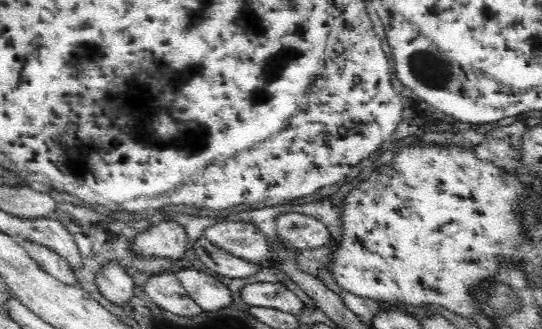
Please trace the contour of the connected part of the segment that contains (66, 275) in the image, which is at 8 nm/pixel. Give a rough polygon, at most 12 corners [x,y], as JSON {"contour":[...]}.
{"contour":[[21,246],[43,271],[66,285],[77,285],[74,271],[47,247]]}

